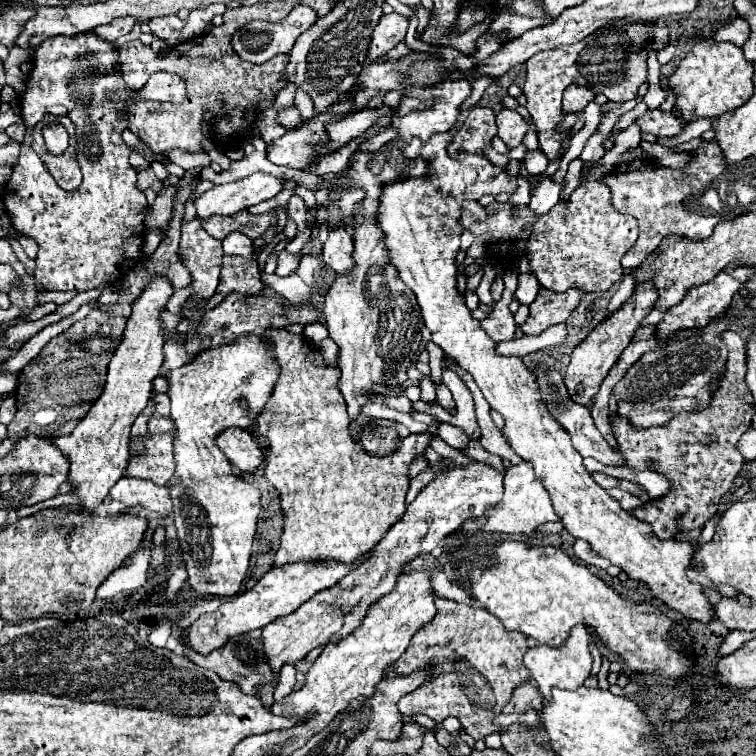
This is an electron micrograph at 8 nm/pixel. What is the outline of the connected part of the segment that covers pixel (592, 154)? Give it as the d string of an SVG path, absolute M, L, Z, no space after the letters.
M636 101L622 103L620 109L614 109L614 111L610 111L606 117L602 117L602 123L598 125L596 133L594 133L594 135L586 141L586 145L584 145L584 151L582 151L582 155L580 155L582 161L598 161L598 159L602 159L602 155L606 153L604 141L606 141L608 135L612 133L612 127L614 127L616 121L620 119L620 115L624 115L626 111L630 111L634 105L636 105Z

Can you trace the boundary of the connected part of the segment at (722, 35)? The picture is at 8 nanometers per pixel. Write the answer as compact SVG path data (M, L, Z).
M738 17L729 21L726 25L720 28L714 35L716 42L730 41L737 46L743 47L750 35L748 23Z

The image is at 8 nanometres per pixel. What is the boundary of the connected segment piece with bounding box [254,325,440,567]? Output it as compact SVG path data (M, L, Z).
M268 325L260 337L274 345L272 355L280 367L272 395L262 413L256 417L258 421L254 421L254 435L266 437L270 445L266 457L266 479L280 493L280 503L286 511L284 535L274 559L274 567L300 559L334 559L350 563L356 559L356 555L372 549L384 537L384 533L388 533L388 529L402 519L406 511L406 491L410 485L408 465L416 459L416 455L424 455L424 451L430 447L430 441L438 435L440 421L434 419L426 433L408 435L402 439L400 449L388 457L368 455L364 447L352 439L348 429L350 419L346 413L346 401L336 387L340 369L328 367L318 353L318 347L304 335Z

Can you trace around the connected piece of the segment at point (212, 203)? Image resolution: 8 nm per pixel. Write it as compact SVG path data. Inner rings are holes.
M256 173L234 183L216 185L210 191L202 193L202 197L198 197L198 219L208 219L212 215L234 215L242 209L268 201L284 189L286 181L288 179L280 175Z

